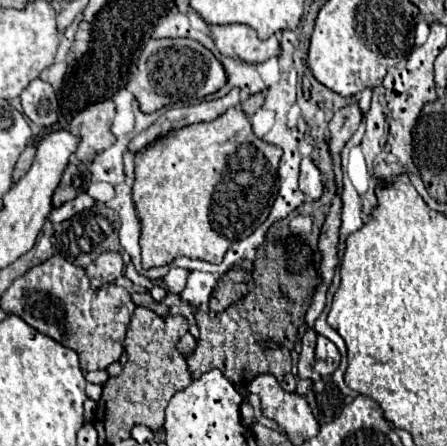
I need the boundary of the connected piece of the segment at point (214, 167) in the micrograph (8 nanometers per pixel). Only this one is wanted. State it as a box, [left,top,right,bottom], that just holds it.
[132,108,282,270]

